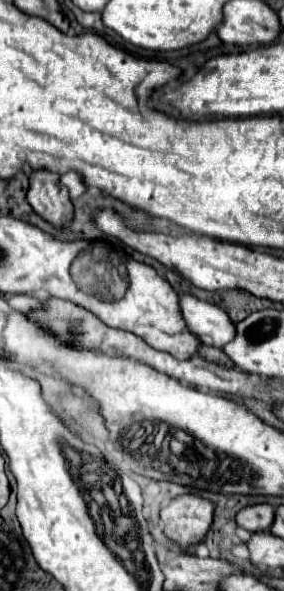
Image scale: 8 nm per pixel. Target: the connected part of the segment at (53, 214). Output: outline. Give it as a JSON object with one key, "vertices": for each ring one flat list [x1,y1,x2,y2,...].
{"vertices":[[47,169,31,171,27,201,35,209,35,213,39,213,55,227,61,227,63,219,73,215,67,187,61,185,57,173,51,173]]}

